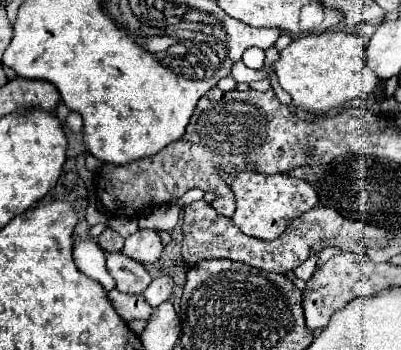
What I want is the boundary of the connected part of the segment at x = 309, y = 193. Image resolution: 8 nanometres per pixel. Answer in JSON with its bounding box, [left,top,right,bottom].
[219,168,319,240]

